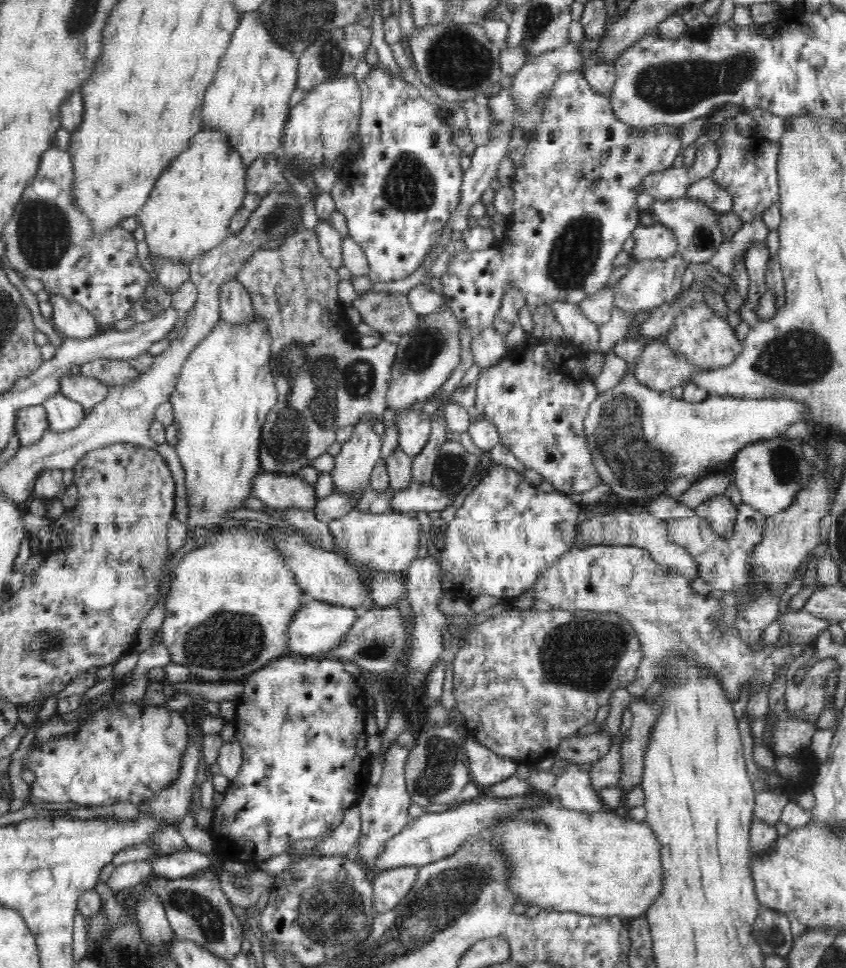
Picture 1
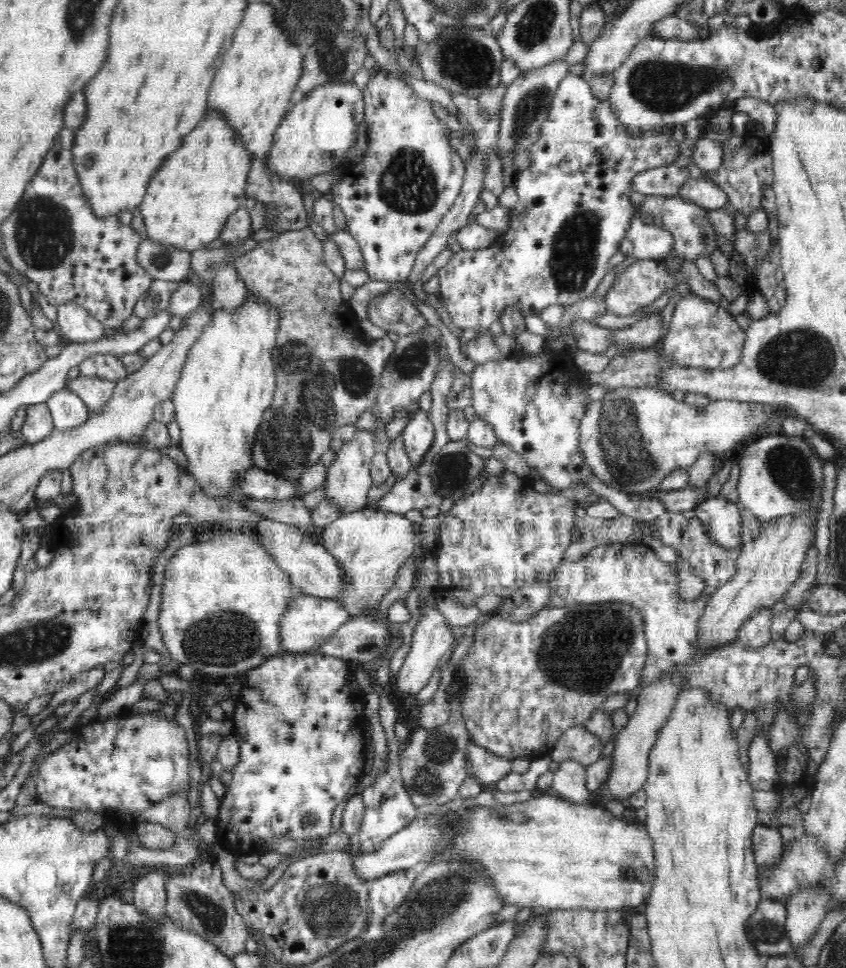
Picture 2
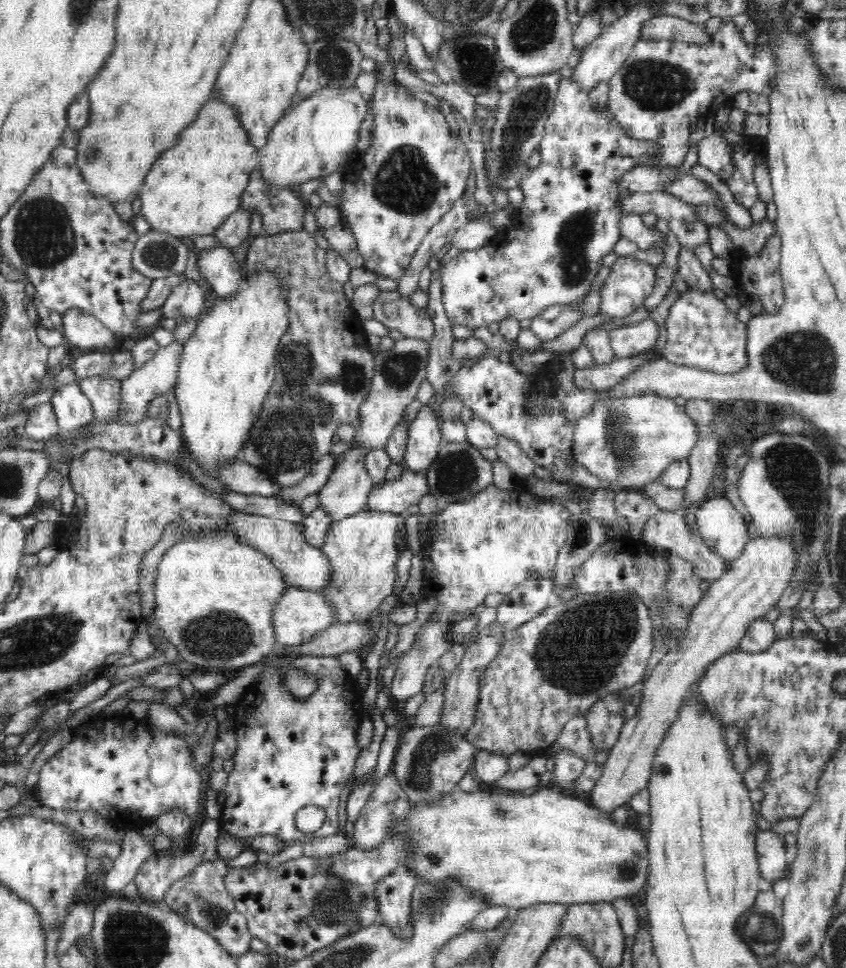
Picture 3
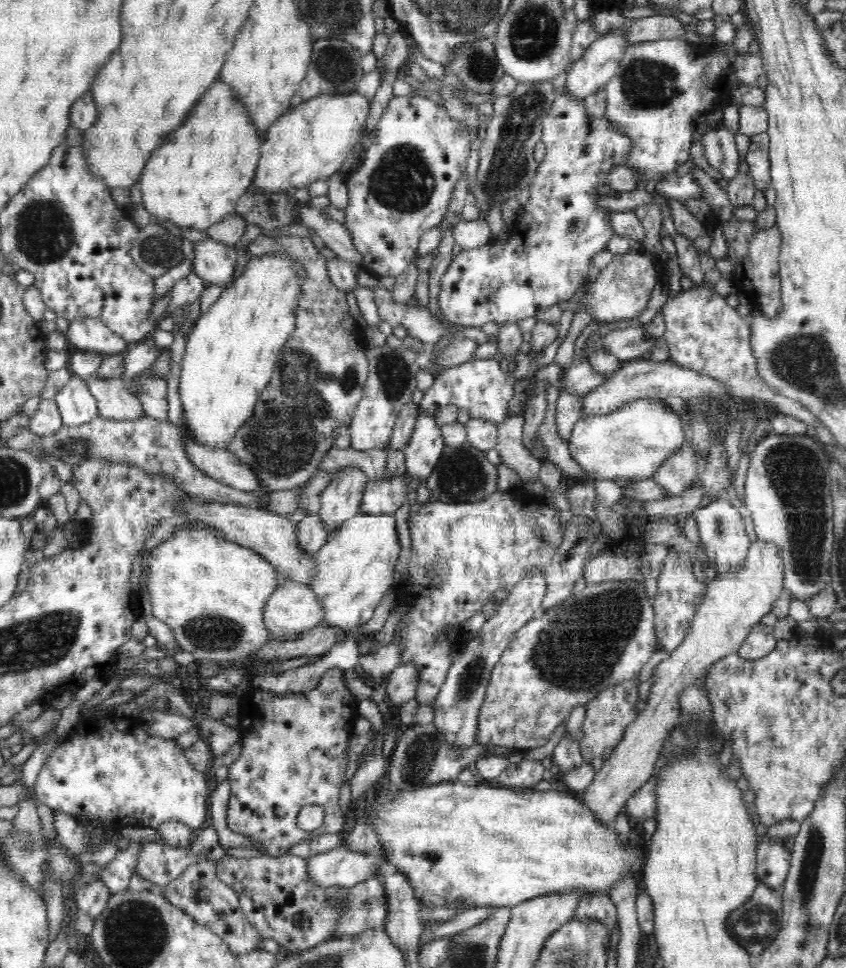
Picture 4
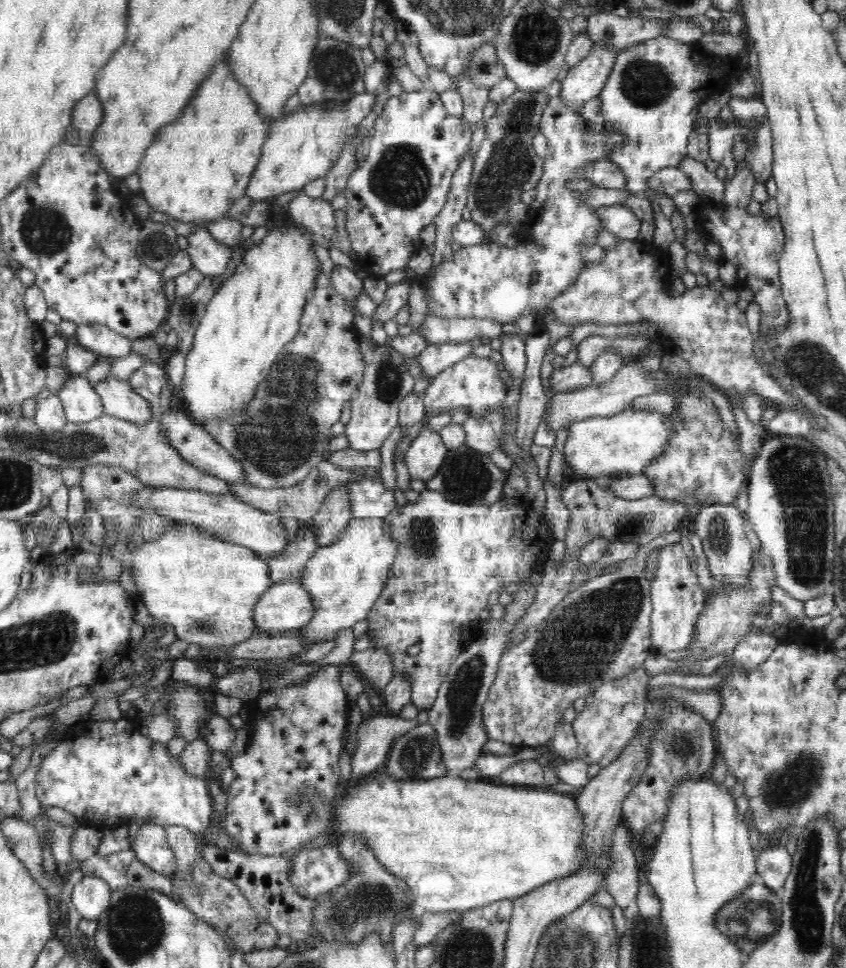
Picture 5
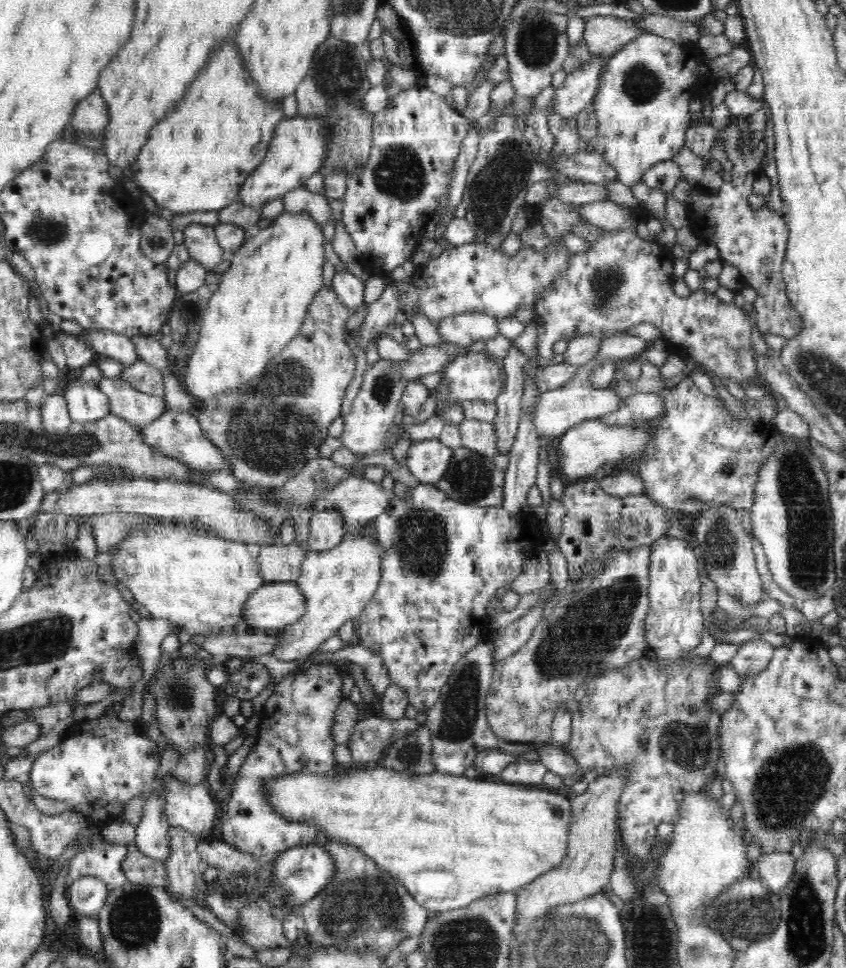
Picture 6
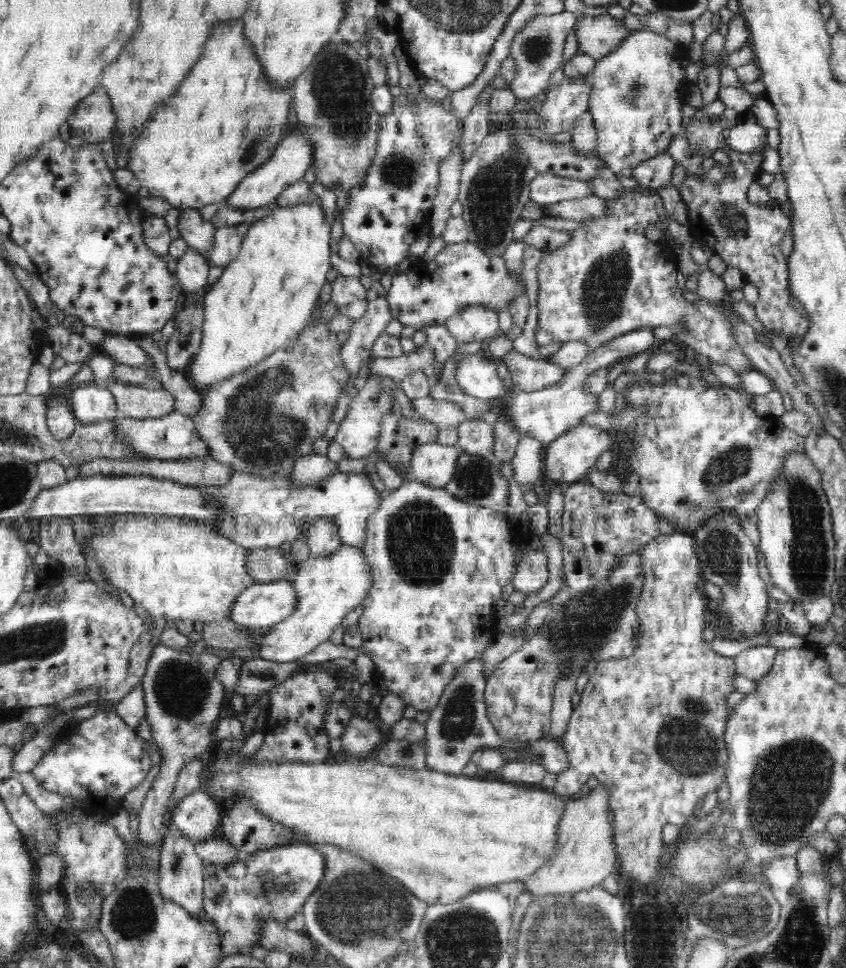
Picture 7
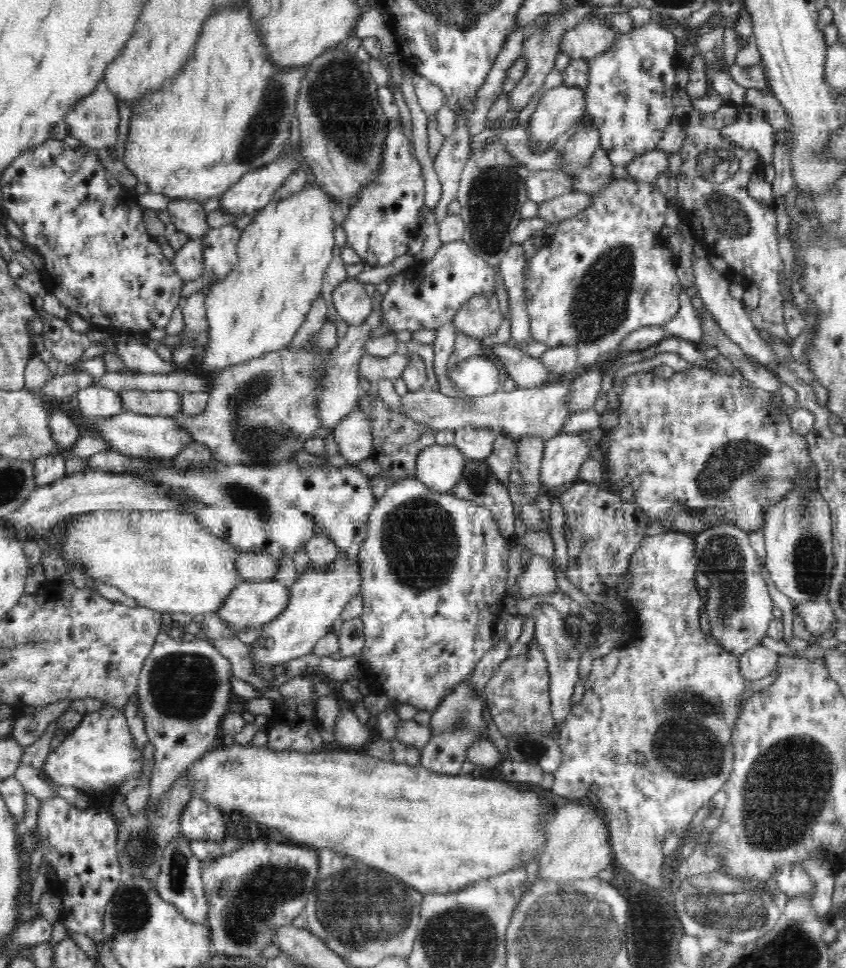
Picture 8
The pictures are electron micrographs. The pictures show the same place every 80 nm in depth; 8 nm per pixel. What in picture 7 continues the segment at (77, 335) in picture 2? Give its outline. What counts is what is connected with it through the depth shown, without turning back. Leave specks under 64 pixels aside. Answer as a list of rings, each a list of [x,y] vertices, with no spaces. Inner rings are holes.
[[[105,335],[99,344],[103,354],[112,357],[115,362],[128,365],[129,367],[138,365],[142,367],[153,367],[147,352],[144,352],[139,344],[129,340],[124,335]]]

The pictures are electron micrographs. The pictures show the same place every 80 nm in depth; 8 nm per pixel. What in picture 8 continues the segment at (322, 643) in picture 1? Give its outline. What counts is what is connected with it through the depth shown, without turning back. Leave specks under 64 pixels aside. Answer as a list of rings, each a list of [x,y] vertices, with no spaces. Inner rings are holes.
[[[276,579],[268,581],[243,581],[230,594],[221,610],[216,613],[223,621],[230,625],[235,633],[245,632],[249,629],[260,629],[263,625],[272,622],[288,607],[291,593],[289,588],[277,582]]]

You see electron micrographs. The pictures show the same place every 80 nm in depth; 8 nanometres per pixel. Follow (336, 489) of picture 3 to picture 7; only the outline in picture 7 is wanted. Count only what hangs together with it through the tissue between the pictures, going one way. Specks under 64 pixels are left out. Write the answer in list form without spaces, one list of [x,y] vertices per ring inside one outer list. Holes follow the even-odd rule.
[[[317,518],[308,530],[307,546],[315,558],[326,558],[343,546],[334,519]]]

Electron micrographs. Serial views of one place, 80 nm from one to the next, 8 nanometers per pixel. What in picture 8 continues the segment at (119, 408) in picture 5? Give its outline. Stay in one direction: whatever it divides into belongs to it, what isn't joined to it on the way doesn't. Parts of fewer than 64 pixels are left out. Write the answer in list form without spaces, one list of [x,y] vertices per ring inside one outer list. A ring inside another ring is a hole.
[[[126,389],[118,393],[124,411],[151,417],[172,417],[180,410],[181,398],[174,391]]]

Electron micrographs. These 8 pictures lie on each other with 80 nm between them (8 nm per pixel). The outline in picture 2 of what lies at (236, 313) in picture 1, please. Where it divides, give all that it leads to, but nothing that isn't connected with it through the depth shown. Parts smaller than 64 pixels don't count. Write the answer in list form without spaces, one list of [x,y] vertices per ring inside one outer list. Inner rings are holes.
[[[234,264],[216,266],[211,289],[217,306],[224,310],[240,308],[246,302],[249,294]]]

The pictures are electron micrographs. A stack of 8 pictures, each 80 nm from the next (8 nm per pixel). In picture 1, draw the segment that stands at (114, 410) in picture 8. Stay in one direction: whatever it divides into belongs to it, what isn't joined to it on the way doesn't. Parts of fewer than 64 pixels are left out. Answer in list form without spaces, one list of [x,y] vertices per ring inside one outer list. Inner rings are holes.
[[[59,392],[47,398],[41,405],[45,408],[52,432],[72,430],[87,415],[79,402],[74,402]]]

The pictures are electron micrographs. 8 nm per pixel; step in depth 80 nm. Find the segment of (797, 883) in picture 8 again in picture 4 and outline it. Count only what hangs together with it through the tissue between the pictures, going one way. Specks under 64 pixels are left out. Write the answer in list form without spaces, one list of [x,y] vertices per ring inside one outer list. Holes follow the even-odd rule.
[[[764,835],[757,843],[757,873],[765,885],[782,888],[789,873],[791,852],[780,839]]]

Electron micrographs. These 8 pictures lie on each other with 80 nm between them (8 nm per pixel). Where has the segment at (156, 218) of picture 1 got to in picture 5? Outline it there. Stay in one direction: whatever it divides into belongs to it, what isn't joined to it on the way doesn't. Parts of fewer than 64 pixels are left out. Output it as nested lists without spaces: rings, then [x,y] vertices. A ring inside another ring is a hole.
[[[224,58],[195,91],[192,101],[182,116],[157,133],[158,140],[150,144],[136,170],[141,181],[141,194],[153,210],[164,212],[180,222],[213,222],[225,217],[229,208],[246,195],[248,184],[258,164],[261,148],[268,139],[272,119],[262,117],[258,106],[250,99],[246,87],[242,87]]]

